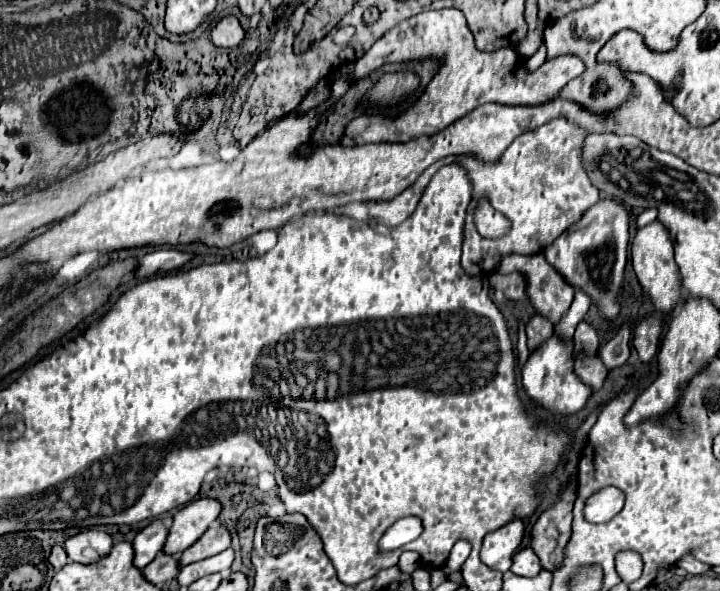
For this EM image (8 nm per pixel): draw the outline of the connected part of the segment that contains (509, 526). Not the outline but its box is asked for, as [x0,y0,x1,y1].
[482,519,524,571]

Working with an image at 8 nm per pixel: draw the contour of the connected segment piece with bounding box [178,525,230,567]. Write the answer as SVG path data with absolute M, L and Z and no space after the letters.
M214 525L192 547L188 547L180 555L178 563L180 563L180 567L184 567L184 565L190 565L190 563L202 561L206 557L212 557L212 555L216 555L216 553L220 553L220 551L224 551L228 547L230 547L230 533L228 533L228 529L224 529L220 525Z

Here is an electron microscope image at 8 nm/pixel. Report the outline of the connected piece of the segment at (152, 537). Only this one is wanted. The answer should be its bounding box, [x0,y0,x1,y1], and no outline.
[132,519,168,569]

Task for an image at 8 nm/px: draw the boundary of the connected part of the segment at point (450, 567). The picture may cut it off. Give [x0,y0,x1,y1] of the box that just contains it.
[442,540,471,575]

